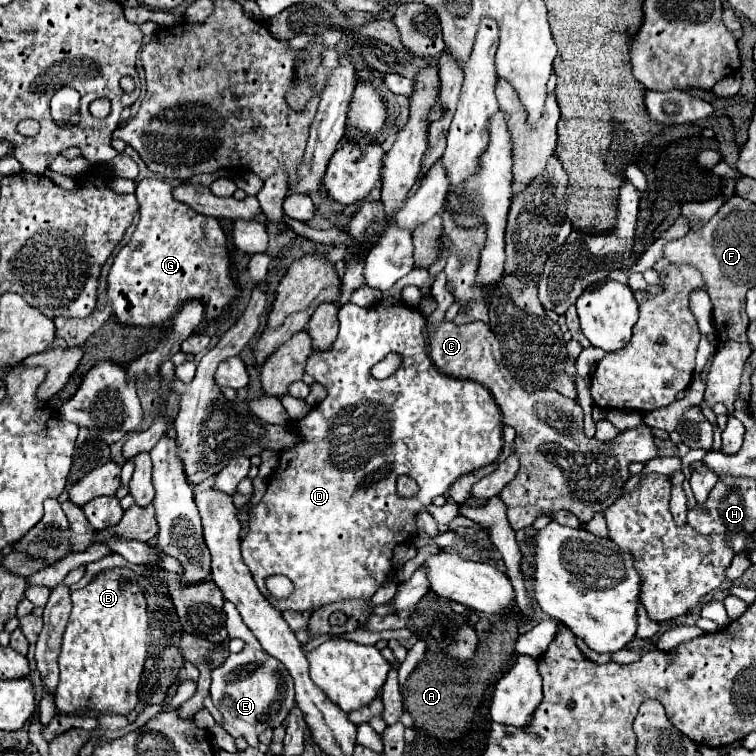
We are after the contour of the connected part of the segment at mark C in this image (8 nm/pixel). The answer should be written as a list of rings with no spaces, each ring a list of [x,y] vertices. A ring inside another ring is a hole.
[[[441,320],[439,324],[427,322],[427,332],[429,332],[429,346],[431,346],[431,360],[433,364],[447,376],[453,378],[465,378],[465,380],[475,380],[483,384],[495,404],[501,410],[503,424],[511,426],[517,430],[517,440],[515,440],[515,452],[519,456],[521,468],[519,474],[503,488],[501,500],[507,506],[507,518],[513,530],[521,530],[529,524],[535,522],[541,514],[551,514],[557,510],[567,510],[573,516],[577,516],[579,522],[589,522],[593,520],[595,514],[603,514],[611,504],[615,504],[621,494],[623,494],[623,484],[629,480],[629,464],[631,462],[647,462],[657,456],[657,446],[653,442],[651,428],[641,424],[629,430],[619,432],[613,440],[601,442],[597,438],[587,438],[583,432],[583,410],[579,402],[561,396],[555,390],[535,390],[527,392],[521,388],[521,384],[509,374],[509,370],[503,364],[503,356],[499,350],[499,342],[495,334],[489,330],[487,324],[483,322],[467,322],[467,324],[453,324],[447,320]]]

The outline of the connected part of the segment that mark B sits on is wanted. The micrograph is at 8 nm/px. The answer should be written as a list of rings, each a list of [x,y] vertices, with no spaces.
[[[111,568],[101,572],[97,578],[93,578],[83,590],[71,592],[71,616],[65,628],[61,656],[59,656],[59,668],[61,668],[61,682],[57,686],[55,694],[55,706],[59,712],[73,714],[81,708],[97,710],[97,712],[111,712],[111,714],[129,714],[135,710],[137,704],[137,688],[147,656],[147,602],[141,594],[135,572],[129,568]]]

